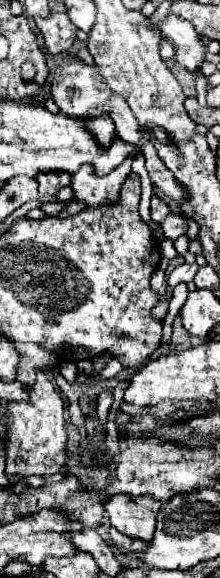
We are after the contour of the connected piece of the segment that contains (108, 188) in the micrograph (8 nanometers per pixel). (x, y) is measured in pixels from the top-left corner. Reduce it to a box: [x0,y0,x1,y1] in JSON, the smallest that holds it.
[71,156,133,206]

